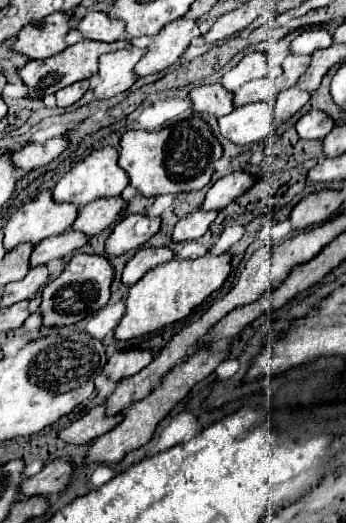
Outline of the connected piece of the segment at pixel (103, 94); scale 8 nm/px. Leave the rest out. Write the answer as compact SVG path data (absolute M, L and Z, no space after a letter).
M127 44L125 48L103 54L99 58L99 84L93 88L95 98L113 98L115 94L121 94L133 86L137 80L133 68L145 54L145 48L137 48L133 44Z

